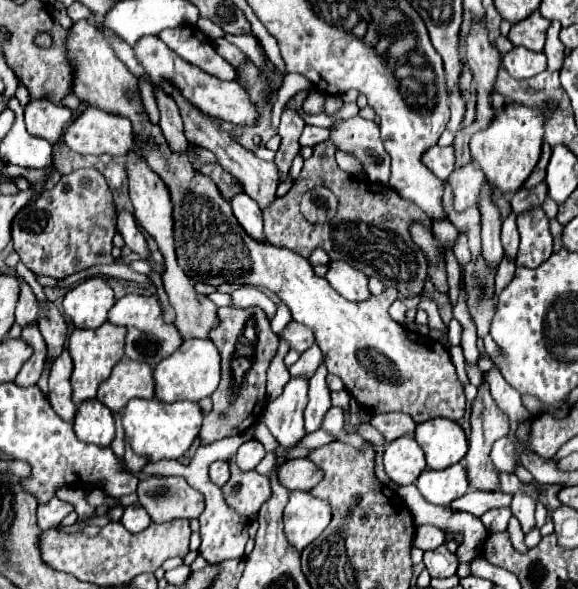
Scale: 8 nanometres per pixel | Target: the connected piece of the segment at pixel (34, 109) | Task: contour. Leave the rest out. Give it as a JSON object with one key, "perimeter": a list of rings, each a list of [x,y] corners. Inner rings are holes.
{"perimeter":[[[30,100],[26,104],[26,128],[32,136],[44,138],[50,144],[56,144],[62,136],[64,126],[70,122],[72,118],[72,110],[62,106],[62,104],[54,104],[50,100]]]}

